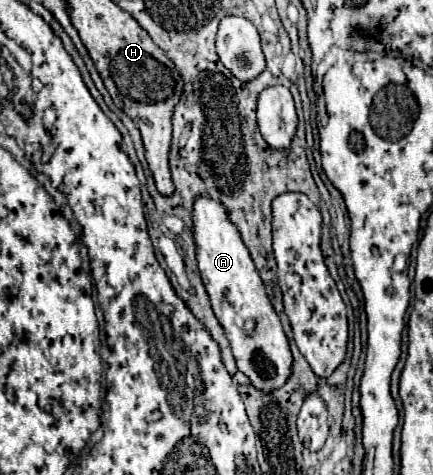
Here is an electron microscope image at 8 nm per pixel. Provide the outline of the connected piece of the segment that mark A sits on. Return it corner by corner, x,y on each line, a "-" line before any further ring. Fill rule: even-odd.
200,196
194,202
192,232
198,246
198,268
202,274
202,282
210,296
214,314
226,332
240,372
244,372
250,378
252,386
260,388
260,392
274,392
276,388
282,388
292,374
292,352
288,346
288,338
282,330
278,314
268,302
264,284
254,268
250,252
244,246
236,226
228,220
224,206
-
246,320
256,322
252,334
244,334
242,330

